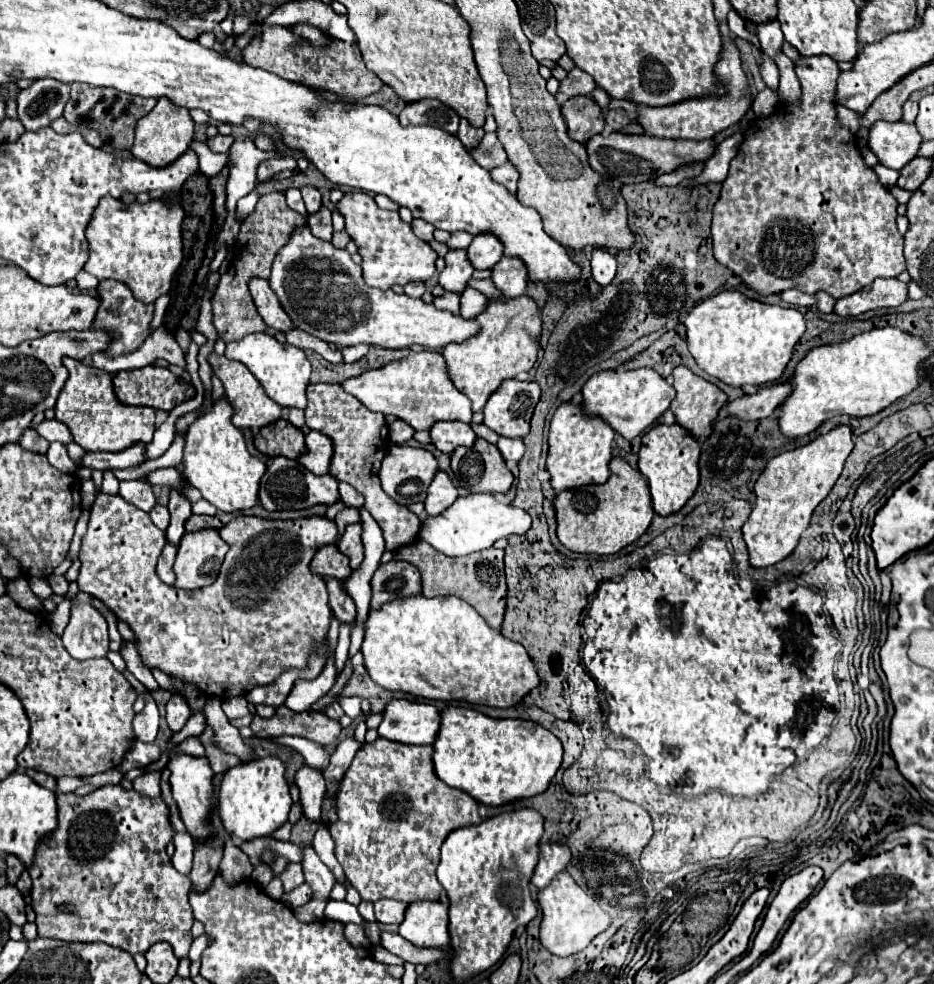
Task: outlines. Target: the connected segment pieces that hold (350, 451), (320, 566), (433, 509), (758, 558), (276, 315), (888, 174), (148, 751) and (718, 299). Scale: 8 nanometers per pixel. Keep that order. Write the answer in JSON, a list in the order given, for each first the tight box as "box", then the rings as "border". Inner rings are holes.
[{"box":[306,384,420,552],"border":[[[310,384],[308,386],[308,406],[306,406],[306,424],[312,430],[318,430],[332,438],[336,454],[332,458],[332,476],[342,482],[348,482],[354,490],[364,496],[364,508],[380,524],[386,550],[396,552],[398,548],[412,544],[418,534],[420,518],[410,512],[406,506],[394,502],[380,486],[378,470],[380,462],[388,450],[388,424],[382,414],[368,410],[356,396],[340,390],[338,384]]]},{"box":[312,544,352,578],"border":[[[336,544],[322,546],[312,558],[312,572],[324,578],[348,578],[352,574],[350,558],[344,556]]]},{"box":[424,472,458,514],"border":[[[438,472],[432,484],[428,486],[428,496],[424,500],[424,508],[428,514],[440,514],[444,512],[454,500],[458,498],[458,486],[454,484],[452,476],[448,472]]]},{"box":[742,424,852,566],"border":[[[840,424],[830,432],[816,436],[806,446],[782,452],[766,464],[754,486],[754,510],[742,528],[752,566],[772,566],[792,554],[802,532],[808,528],[814,508],[828,496],[828,492],[836,484],[852,448],[852,430]]]},{"box":[248,276,292,330],"border":[[[254,276],[250,282],[248,282],[248,290],[252,294],[252,300],[256,304],[256,310],[258,314],[262,316],[262,320],[270,326],[270,328],[276,328],[276,330],[290,330],[292,328],[292,322],[288,318],[288,314],[282,310],[274,290],[270,288],[268,280],[266,278],[258,278]]]},{"box":[874,164,900,188],"border":[[[878,164],[878,166],[874,168],[874,172],[878,174],[880,184],[882,184],[882,186],[886,186],[886,188],[892,188],[892,186],[896,184],[896,180],[900,178],[900,172],[898,172],[898,170],[886,168],[886,166],[882,166],[882,164]]]},{"box":[118,740,160,774],"border":[[[136,740],[132,744],[132,748],[128,750],[128,754],[124,756],[122,764],[118,766],[118,770],[122,774],[126,774],[128,770],[134,770],[134,768],[142,768],[142,766],[148,766],[152,762],[156,762],[160,756],[160,748],[156,744],[144,744],[140,740]]]},{"box":[684,292,804,384],"border":[[[720,292],[702,300],[684,320],[688,350],[710,376],[730,384],[764,384],[778,380],[804,334],[804,316],[796,308],[770,306],[742,292]]]}]

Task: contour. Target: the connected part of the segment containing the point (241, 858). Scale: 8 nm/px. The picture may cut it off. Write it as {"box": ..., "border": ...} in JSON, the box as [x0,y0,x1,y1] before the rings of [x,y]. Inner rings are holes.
{"box":[220,838,252,882],"border":[[[232,838],[226,840],[224,858],[220,862],[220,872],[224,876],[228,876],[228,882],[252,876],[252,862],[250,862],[250,858],[232,842]]]}

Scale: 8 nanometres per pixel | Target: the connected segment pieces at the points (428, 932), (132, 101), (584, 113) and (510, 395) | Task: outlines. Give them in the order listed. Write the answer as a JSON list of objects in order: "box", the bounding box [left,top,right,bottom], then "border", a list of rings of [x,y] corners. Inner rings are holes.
[{"box":[398,900,450,948],"border":[[[440,900],[412,902],[406,910],[406,918],[400,924],[398,932],[416,946],[448,948],[450,946],[448,904]]]},{"box":[64,82,156,150],"border":[[[82,82],[70,84],[70,98],[64,108],[64,118],[74,126],[88,126],[94,128],[102,140],[114,148],[114,150],[130,150],[134,144],[134,126],[136,122],[146,116],[154,104],[156,98],[142,98],[142,104],[138,104],[138,98],[132,94],[120,94],[118,90],[104,90],[104,88],[90,88]]]},{"box":[562,96,604,142],"border":[[[574,96],[562,104],[562,116],[568,124],[570,138],[586,142],[604,130],[604,112],[590,96]]]},{"box":[484,380,540,438],"border":[[[506,380],[484,406],[484,424],[506,438],[524,438],[530,430],[540,386],[528,380]]]}]

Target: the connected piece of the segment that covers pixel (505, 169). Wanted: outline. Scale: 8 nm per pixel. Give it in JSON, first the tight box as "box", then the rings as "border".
{"box":[490,162,518,194],"border":[[[506,162],[504,166],[496,166],[496,168],[492,168],[492,170],[490,170],[490,174],[492,174],[492,178],[494,178],[496,182],[500,182],[502,186],[506,186],[506,188],[508,188],[508,192],[516,194],[518,172],[516,172],[516,168],[514,168],[510,162]]]}

